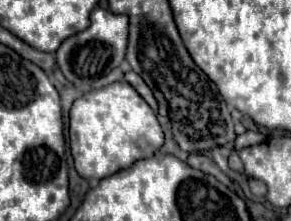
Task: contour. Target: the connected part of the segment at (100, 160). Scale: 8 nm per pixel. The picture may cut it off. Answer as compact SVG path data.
M113 82L75 100L69 140L79 176L85 180L101 180L109 178L109 174L117 174L117 170L125 170L125 166L133 166L137 158L151 158L163 146L163 130L155 112L131 84Z

